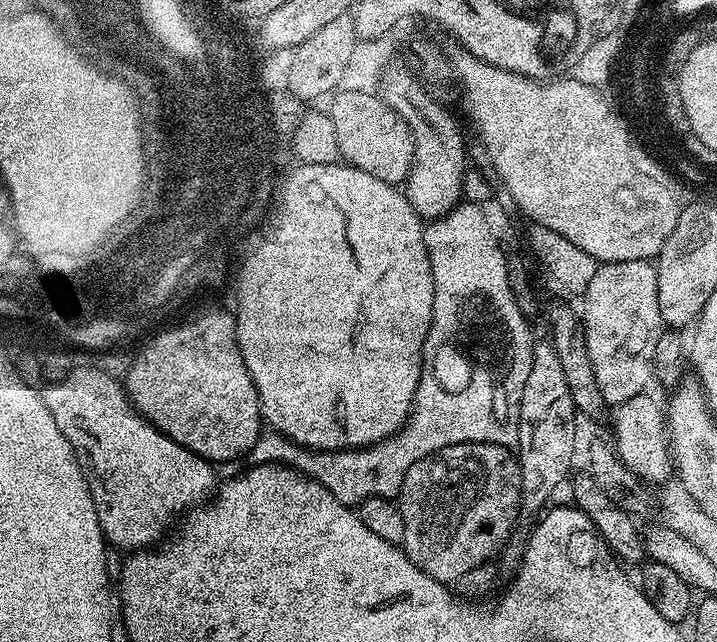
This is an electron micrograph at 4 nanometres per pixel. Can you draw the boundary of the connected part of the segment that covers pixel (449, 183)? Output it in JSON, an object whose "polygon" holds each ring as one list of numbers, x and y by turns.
{"polygon":[[448,112,437,118,431,133,415,143,414,160,404,183,404,193,408,204,421,219,444,216,461,201,461,180,468,168,468,160,460,160,465,137,456,140,461,132,461,125,456,124,455,117]]}

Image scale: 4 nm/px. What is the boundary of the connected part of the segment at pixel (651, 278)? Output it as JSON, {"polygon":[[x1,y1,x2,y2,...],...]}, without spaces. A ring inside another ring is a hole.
{"polygon":[[646,260,601,263,590,280,588,288,582,293,582,300,584,300,583,338,603,403,615,406,626,398,641,395,647,389,644,387,647,386,648,380,650,384,654,376,652,363,658,335,656,324,661,323,655,267]]}

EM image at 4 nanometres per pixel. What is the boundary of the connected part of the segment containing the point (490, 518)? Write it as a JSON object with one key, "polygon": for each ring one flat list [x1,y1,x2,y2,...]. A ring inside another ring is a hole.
{"polygon":[[466,442,465,444,455,444,440,448,436,452,431,452,429,456,424,456,418,462,414,462,402,478,402,484,398,493,398,507,402,516,402,530,404,531,403,550,408,555,408,563,415,568,421,568,426,575,441,582,451,582,462,578,462,574,473,572,475,568,481,567,496,552,496,547,507,538,512,532,512,527,518,521,520,510,520,470,517,464,517,457,509,449,497,444,483,444,482,442]]}

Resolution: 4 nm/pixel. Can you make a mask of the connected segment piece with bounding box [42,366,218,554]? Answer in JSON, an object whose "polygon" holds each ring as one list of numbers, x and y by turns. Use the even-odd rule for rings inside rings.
{"polygon":[[73,367,65,380,49,383,43,389,46,410,50,410,50,418,54,418,58,430,66,434,66,442,70,442,70,446,76,451,76,460,82,474,88,479,90,498,94,502,98,526,105,541,113,549,123,550,128,554,151,549,157,542,165,539,164,531,171,526,176,515,179,517,203,505,213,495,218,484,216,472,212,469,215,467,198,454,178,446,175,438,162,434,139,411,135,412,128,401,131,400,129,393,124,391,117,377,115,380,114,377,107,376,103,367,81,367]]}

